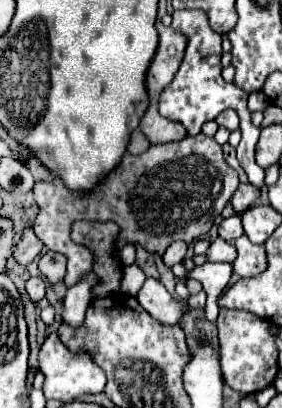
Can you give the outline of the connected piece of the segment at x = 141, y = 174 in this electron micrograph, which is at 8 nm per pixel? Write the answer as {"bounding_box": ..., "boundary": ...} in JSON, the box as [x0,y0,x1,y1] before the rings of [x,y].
{"bounding_box":[33,134,237,286],"boundary":[[[205,134],[187,136],[181,142],[149,146],[137,156],[125,154],[119,166],[87,192],[67,190],[61,178],[35,182],[33,196],[39,206],[39,214],[33,230],[49,250],[67,256],[65,284],[73,286],[83,274],[91,272],[94,263],[94,254],[69,238],[75,220],[111,220],[119,226],[115,240],[117,250],[127,244],[141,244],[147,252],[161,256],[175,240],[191,244],[197,236],[207,234],[215,224],[215,218],[231,200],[237,184],[237,172],[225,162],[215,138]]]}

